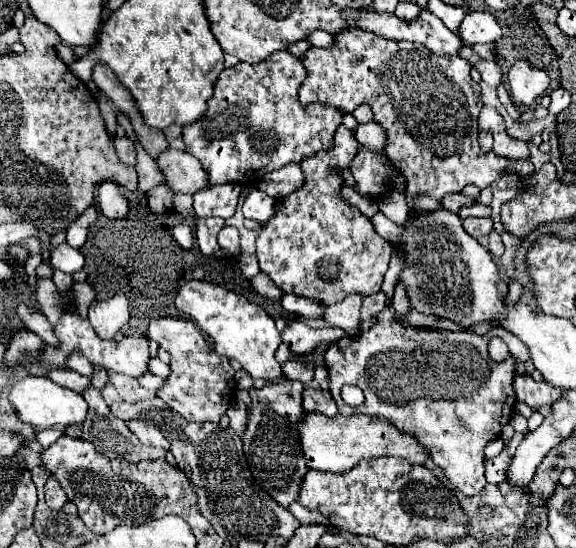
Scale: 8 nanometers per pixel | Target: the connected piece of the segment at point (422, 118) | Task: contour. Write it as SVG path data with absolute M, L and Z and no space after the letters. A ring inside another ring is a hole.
M341 31L339 35L335 35L335 43L331 45L331 49L309 47L303 55L303 65L307 77L299 87L301 105L321 103L331 105L341 113L353 113L361 103L367 103L371 107L375 121L387 133L385 151L407 179L405 197L411 211L441 209L443 195L461 191L465 185L471 183L479 189L489 187L495 183L495 179L503 177L505 171L513 171L521 177L527 177L535 171L531 161L509 161L505 157L495 155L493 151L483 153L479 149L477 119L479 111L483 109L481 87L469 77L471 65L463 57L435 55L419 43L389 41L383 37L375 37L367 31Z

